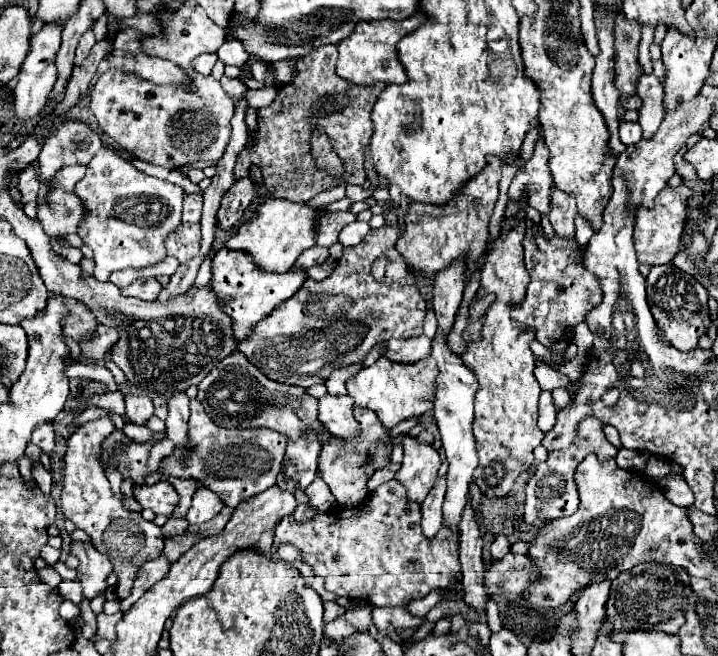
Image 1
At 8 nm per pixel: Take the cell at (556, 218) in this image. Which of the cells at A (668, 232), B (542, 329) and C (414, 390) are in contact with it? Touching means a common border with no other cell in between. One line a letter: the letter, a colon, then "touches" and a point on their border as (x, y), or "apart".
A: apart
B: touches (562, 236)
C: apart

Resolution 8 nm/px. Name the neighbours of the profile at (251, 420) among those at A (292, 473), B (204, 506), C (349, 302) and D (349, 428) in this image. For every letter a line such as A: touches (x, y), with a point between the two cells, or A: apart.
A: touches (306, 432)
B: apart
C: touches (264, 373)
D: touches (319, 418)

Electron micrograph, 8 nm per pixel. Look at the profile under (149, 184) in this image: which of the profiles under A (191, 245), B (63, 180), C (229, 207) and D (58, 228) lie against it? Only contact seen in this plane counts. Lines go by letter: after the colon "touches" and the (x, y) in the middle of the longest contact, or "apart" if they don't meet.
A: touches (167, 235)
B: touches (79, 179)
C: apart
D: touches (81, 208)

